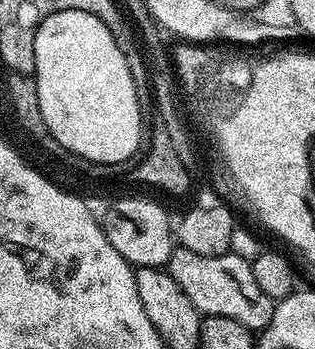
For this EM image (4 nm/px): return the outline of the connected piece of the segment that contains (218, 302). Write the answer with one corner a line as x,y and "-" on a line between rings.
176,245
171,251
171,261
165,267
168,274
177,280
181,292
189,296
200,315
229,316
245,328
258,332
266,328
275,311
276,299
265,296
261,292
257,280
253,280
251,263
236,254
221,256
197,256
197,252
189,252
189,248

